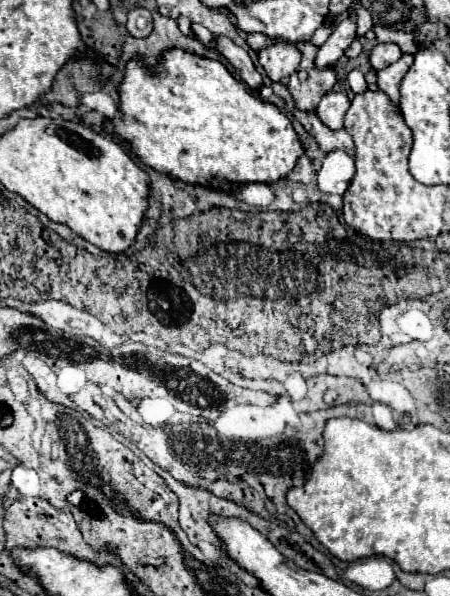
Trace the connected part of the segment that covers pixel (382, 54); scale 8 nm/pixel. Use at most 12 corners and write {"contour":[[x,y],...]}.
{"contour":[[377,44],[371,66],[379,72],[401,58],[397,44]]}

